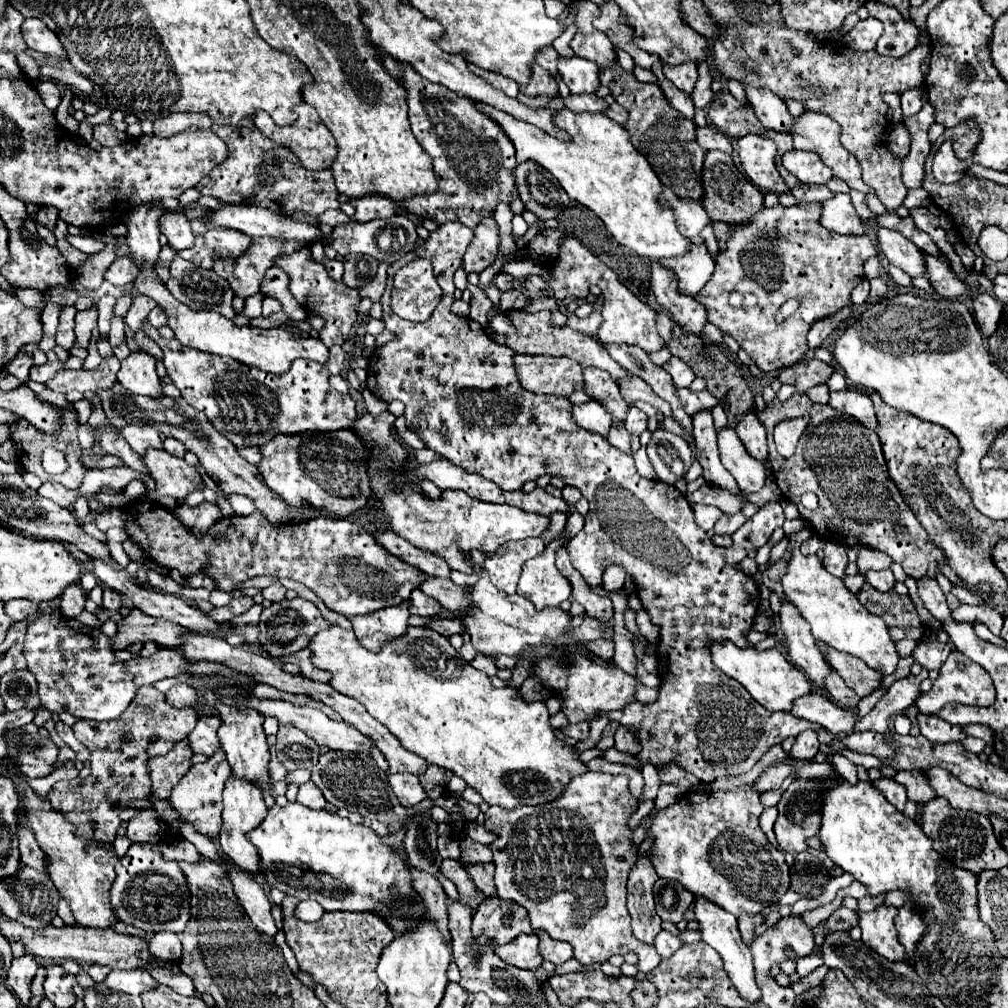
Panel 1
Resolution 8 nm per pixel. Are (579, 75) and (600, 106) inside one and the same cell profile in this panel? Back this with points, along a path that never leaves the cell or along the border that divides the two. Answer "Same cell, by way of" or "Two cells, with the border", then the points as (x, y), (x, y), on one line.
Two cells, with the border (571, 94), (595, 94)

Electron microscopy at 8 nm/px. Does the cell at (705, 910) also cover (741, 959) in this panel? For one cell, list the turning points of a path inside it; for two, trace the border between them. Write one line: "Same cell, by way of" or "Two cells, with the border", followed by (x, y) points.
Same cell, by way of (720, 932)

